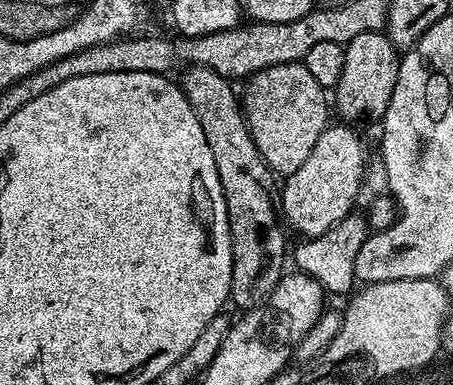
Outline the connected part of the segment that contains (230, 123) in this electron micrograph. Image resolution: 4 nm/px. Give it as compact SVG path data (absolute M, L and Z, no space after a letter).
M194 64L187 70L190 71L180 78L180 85L186 93L186 99L198 113L200 128L204 128L208 148L212 148L212 160L216 160L216 172L226 197L232 244L229 301L235 302L239 311L253 310L269 298L288 266L287 231L280 221L280 210L276 205L276 175L260 156L252 140L239 95L237 98L230 87L233 86L231 79L220 76L207 66Z

